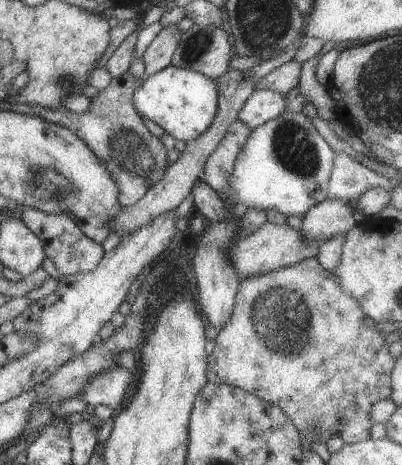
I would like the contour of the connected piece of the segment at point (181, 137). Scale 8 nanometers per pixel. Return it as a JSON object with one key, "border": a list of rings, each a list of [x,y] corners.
{"border":[[[167,68],[143,78],[143,84],[133,96],[134,106],[140,115],[162,127],[176,141],[188,143],[208,130],[219,108],[217,84],[198,72],[177,68]]]}

